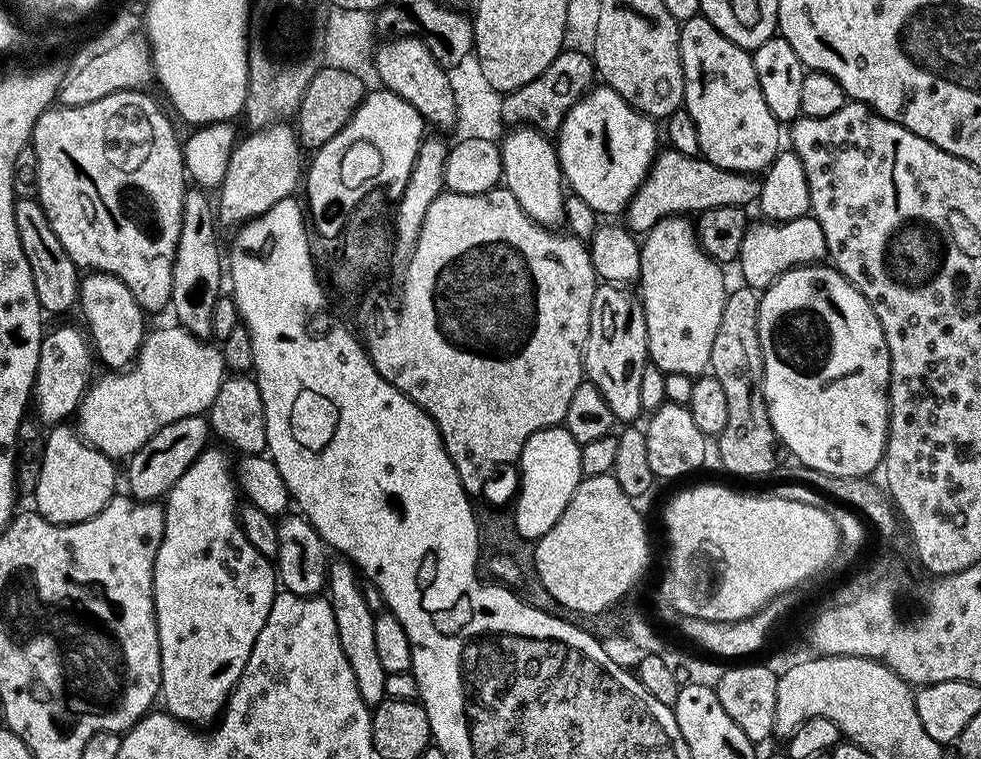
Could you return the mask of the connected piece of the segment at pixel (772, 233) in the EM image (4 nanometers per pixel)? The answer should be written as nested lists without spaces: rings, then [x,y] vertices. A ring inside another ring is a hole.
[[[811,214],[802,218],[794,218],[790,222],[756,222],[749,223],[746,234],[742,238],[742,250],[738,267],[745,285],[757,290],[767,290],[774,281],[788,272],[805,266],[816,266],[820,259],[828,256],[826,234],[822,234],[822,226]]]

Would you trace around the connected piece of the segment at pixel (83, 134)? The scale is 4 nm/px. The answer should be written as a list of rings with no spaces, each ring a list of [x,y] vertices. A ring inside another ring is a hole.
[[[144,90],[115,92],[106,98],[98,98],[98,102],[90,102],[86,106],[74,106],[73,108],[50,106],[40,115],[34,126],[30,147],[36,155],[35,195],[45,210],[46,218],[49,219],[54,234],[58,236],[62,246],[65,247],[66,254],[73,259],[80,270],[89,268],[98,272],[111,272],[131,290],[140,307],[152,313],[158,311],[159,308],[165,307],[167,309],[172,299],[172,271],[174,270],[179,234],[183,224],[186,169],[181,137],[176,137],[171,122],[160,113],[159,106],[147,96],[148,94]]]

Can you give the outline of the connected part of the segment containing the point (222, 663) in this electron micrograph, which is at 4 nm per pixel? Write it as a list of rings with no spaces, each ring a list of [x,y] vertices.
[[[208,446],[204,449],[199,457],[195,461],[193,461],[192,465],[186,469],[185,473],[182,474],[180,478],[178,478],[177,482],[166,495],[166,502],[163,505],[164,509],[164,537],[160,539],[160,549],[156,552],[156,561],[154,562],[154,570],[152,571],[152,601],[156,603],[156,629],[158,630],[158,638],[160,639],[160,696],[162,697],[162,704],[164,700],[163,707],[167,709],[171,715],[175,716],[177,720],[184,721],[185,724],[189,726],[200,726],[196,724],[204,724],[207,720],[215,721],[217,717],[221,715],[222,709],[227,705],[229,696],[232,695],[232,690],[235,688],[236,684],[240,681],[240,675],[242,674],[242,670],[246,666],[246,662],[250,658],[250,650],[254,646],[254,642],[258,638],[258,634],[262,630],[264,626],[266,626],[266,620],[270,618],[270,606],[274,602],[274,598],[276,597],[278,591],[278,575],[277,570],[274,567],[273,561],[263,556],[259,552],[259,550],[255,549],[254,546],[251,545],[251,542],[247,540],[247,536],[244,532],[244,529],[241,526],[239,521],[239,513],[238,513],[238,503],[236,504],[236,492],[238,496],[238,488],[236,485],[236,480],[234,477],[234,468],[228,465],[228,460],[224,457],[225,449],[223,447],[213,448],[213,446]]]

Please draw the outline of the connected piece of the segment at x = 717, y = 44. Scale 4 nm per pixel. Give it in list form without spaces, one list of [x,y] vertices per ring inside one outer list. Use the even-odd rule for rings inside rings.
[[[701,14],[680,24],[680,57],[684,71],[682,107],[698,126],[700,156],[722,170],[763,173],[781,151],[782,125],[762,98],[752,52],[730,42]]]

